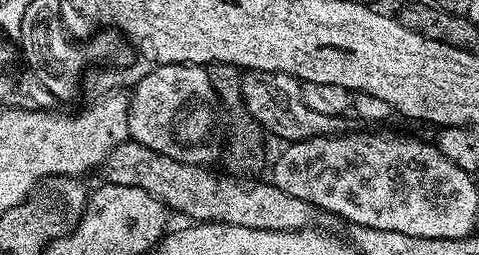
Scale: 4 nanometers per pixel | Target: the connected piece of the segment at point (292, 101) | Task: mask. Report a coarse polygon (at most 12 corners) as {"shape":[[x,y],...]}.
{"shape":[[245,72],[244,105],[281,142],[349,132],[347,116],[306,107],[301,82]]}

